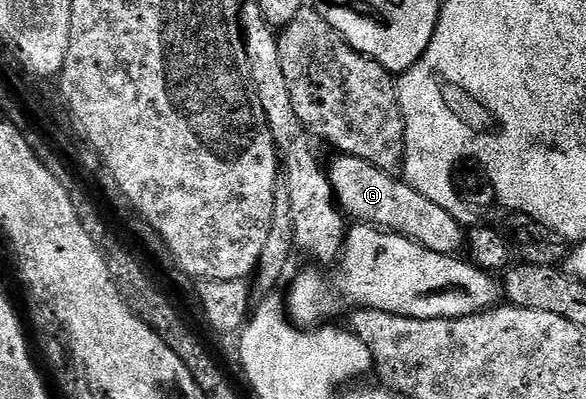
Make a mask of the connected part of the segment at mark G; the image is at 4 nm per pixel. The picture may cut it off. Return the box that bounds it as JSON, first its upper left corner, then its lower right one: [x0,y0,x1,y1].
[330,155,466,257]

